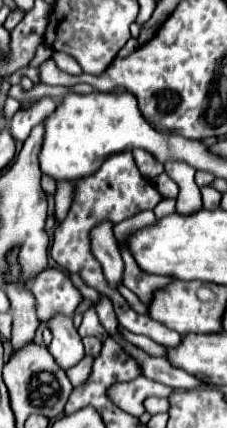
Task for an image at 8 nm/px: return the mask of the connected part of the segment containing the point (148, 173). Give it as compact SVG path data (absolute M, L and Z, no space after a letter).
M137 148L137 150L133 150L133 156L135 156L135 162L137 162L137 168L139 168L141 174L145 174L145 178L149 178L149 180L157 178L157 176L165 170L163 164L161 164L155 156L147 154L147 150Z

